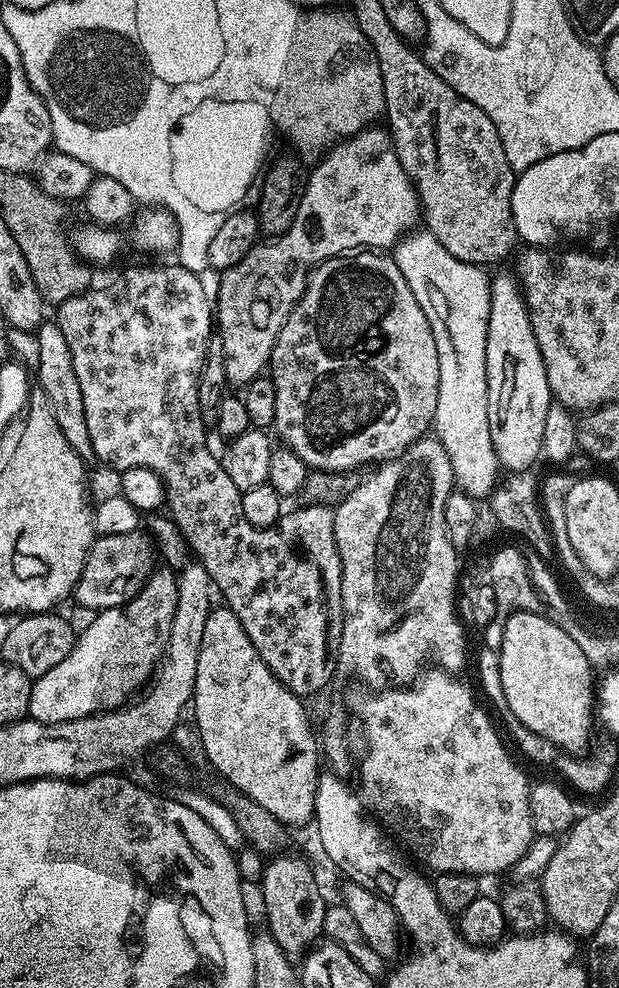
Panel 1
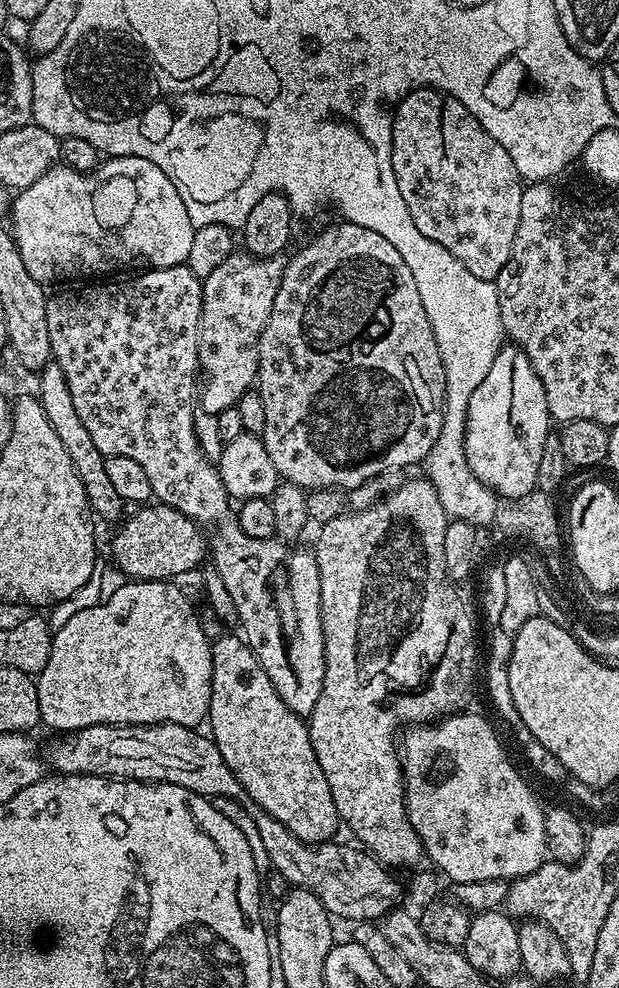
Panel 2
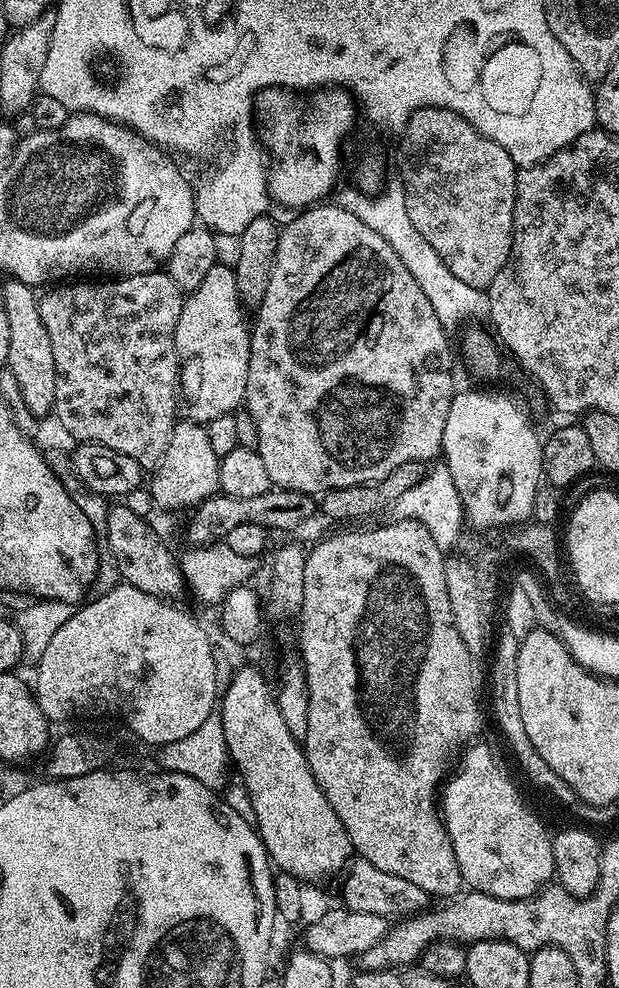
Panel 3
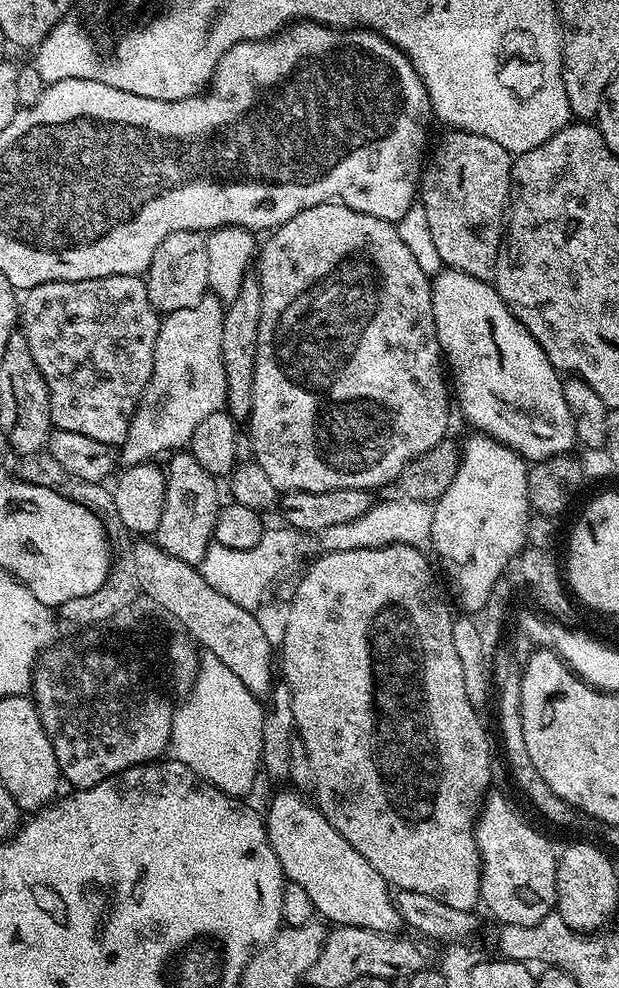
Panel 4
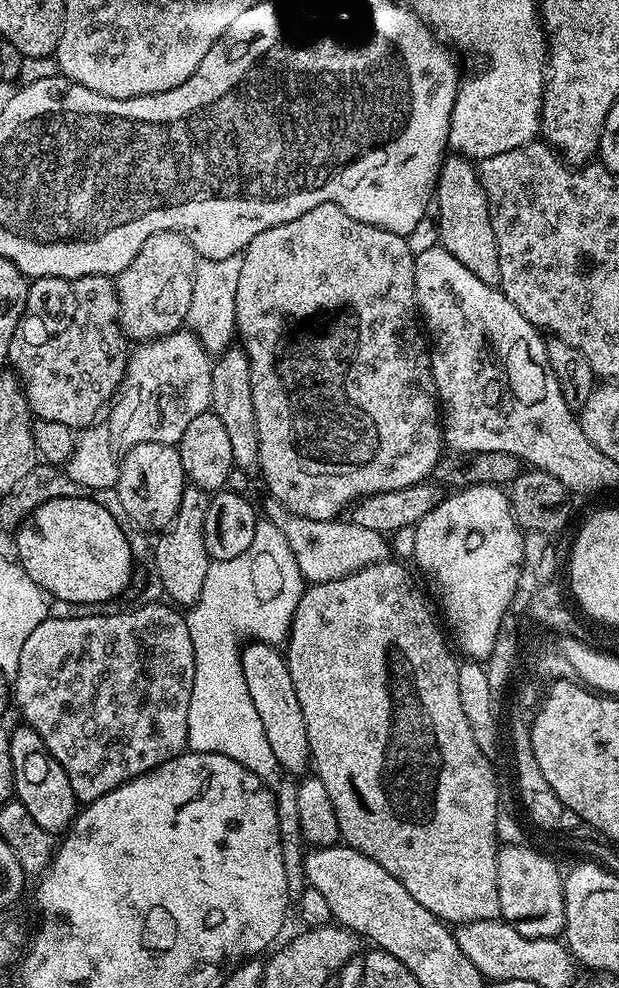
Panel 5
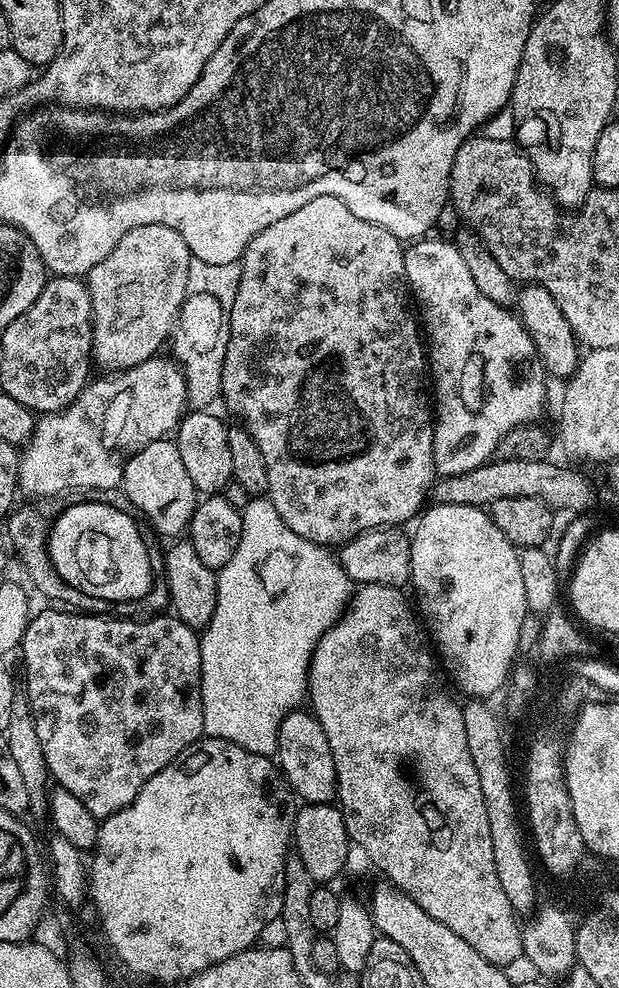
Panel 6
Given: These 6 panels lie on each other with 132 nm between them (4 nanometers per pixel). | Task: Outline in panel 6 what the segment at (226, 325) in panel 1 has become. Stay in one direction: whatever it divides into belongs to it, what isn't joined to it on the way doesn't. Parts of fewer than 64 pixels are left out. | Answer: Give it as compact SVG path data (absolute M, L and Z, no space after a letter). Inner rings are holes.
M157 354L146 362L138 362L138 366L104 374L101 380L93 379L70 406L60 412L41 415L31 438L20 452L16 475L19 491L23 495L25 492L25 497L37 498L62 494L74 487L121 487L125 460L150 442L171 437L189 407L184 369L175 359L163 360L162 357Z

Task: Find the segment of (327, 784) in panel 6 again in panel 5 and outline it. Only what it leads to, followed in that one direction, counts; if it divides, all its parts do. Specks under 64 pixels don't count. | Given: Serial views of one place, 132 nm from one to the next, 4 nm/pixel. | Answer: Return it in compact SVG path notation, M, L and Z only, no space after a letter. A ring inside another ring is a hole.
M248 642L240 653L240 665L250 702L254 702L254 710L258 710L262 730L266 730L266 742L270 742L270 750L274 750L277 765L285 768L289 777L303 777L309 771L312 751L306 738L306 718L302 718L298 694L294 694L294 682L290 682L285 653L272 644Z

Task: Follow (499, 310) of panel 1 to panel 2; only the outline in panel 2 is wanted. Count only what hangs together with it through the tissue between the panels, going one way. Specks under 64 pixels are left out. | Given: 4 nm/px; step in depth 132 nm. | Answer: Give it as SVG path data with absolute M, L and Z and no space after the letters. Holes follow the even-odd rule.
M515 346L501 347L500 352L490 365L490 374L482 378L478 390L474 390L470 398L470 406L466 410L466 434L464 449L466 460L470 462L470 470L474 478L478 478L497 497L504 500L522 498L522 494L537 491L538 466L542 462L542 446L550 434L550 417L546 406L546 394L538 374L530 366L530 358Z

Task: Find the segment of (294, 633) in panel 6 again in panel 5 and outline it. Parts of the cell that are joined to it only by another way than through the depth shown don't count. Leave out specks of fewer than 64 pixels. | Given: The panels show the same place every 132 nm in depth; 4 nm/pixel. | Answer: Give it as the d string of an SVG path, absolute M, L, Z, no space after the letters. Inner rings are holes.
M267 522L257 523L254 542L250 542L250 547L252 552L248 552L248 556L252 556L252 560L244 560L244 555L238 554L238 558L211 561L206 570L206 582L202 582L202 594L198 594L198 602L194 602L187 609L184 621L190 630L190 643L194 646L194 690L190 690L190 714L186 714L186 726L188 727L188 748L191 751L205 752L206 754L224 754L226 758L232 758L234 762L246 766L246 770L258 774L262 778L268 778L272 771L277 771L278 765L274 758L274 750L270 750L270 742L266 742L266 730L262 730L258 710L254 710L254 702L250 702L250 694L246 690L246 682L240 665L240 653L242 645L248 641L275 646L283 645L287 641L288 631L292 629L294 610L302 598L306 581L303 574L298 570L298 562L294 562L294 554L290 554L290 542L286 542L286 538L282 538L282 530L278 530L278 526Z

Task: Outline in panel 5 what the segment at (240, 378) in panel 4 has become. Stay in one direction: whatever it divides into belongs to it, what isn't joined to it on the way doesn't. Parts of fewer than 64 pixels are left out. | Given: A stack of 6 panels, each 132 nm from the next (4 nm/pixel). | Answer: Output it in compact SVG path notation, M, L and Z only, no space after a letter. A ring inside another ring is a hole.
M231 346L219 353L212 361L210 374L211 412L218 414L234 453L234 465L249 474L260 467L258 454L258 418L254 418L254 390L250 390L250 358L243 347Z

